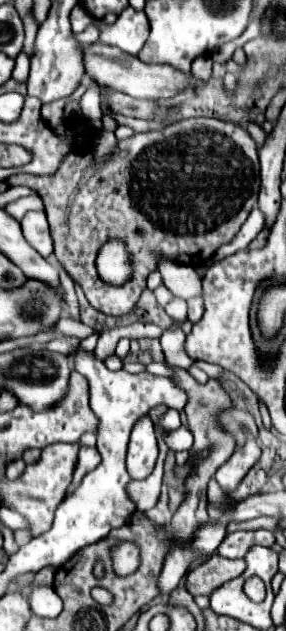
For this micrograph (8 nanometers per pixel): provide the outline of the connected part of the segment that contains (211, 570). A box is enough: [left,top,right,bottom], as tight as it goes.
[187,556,245,596]

